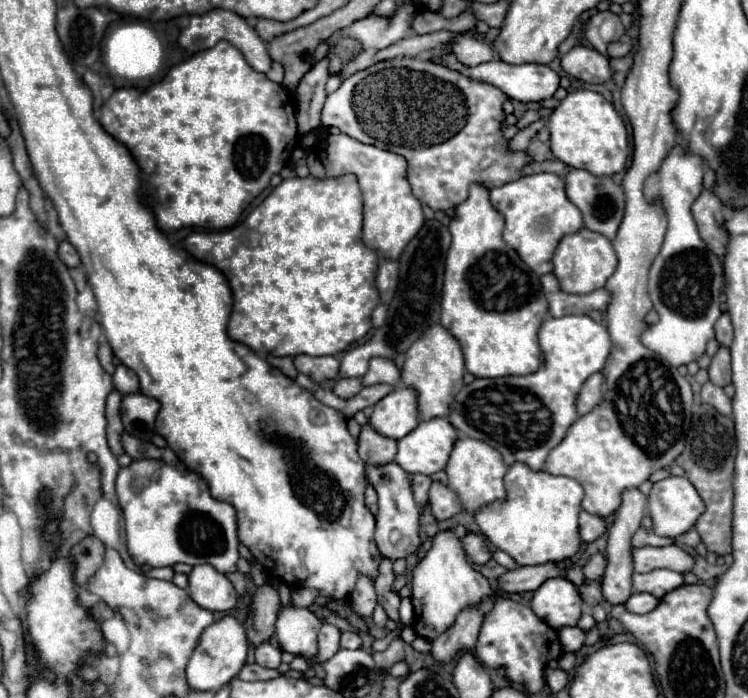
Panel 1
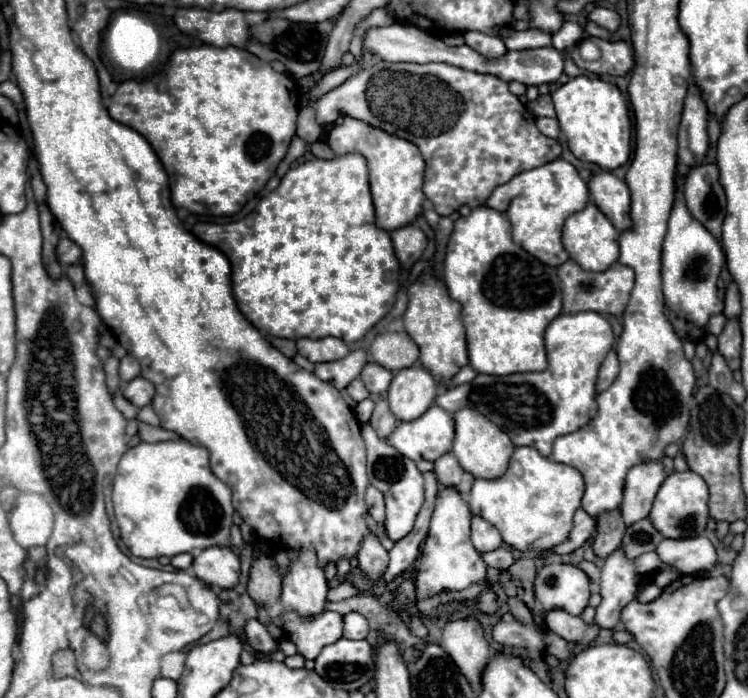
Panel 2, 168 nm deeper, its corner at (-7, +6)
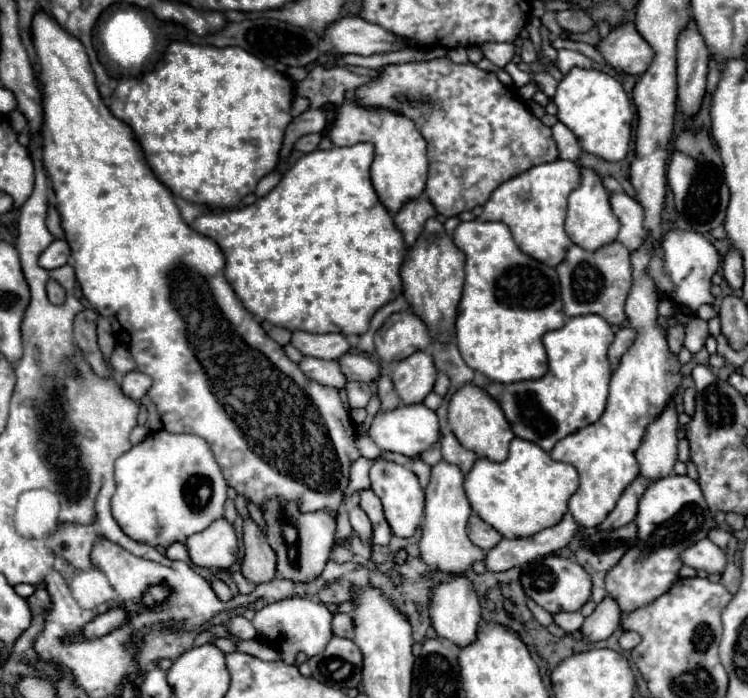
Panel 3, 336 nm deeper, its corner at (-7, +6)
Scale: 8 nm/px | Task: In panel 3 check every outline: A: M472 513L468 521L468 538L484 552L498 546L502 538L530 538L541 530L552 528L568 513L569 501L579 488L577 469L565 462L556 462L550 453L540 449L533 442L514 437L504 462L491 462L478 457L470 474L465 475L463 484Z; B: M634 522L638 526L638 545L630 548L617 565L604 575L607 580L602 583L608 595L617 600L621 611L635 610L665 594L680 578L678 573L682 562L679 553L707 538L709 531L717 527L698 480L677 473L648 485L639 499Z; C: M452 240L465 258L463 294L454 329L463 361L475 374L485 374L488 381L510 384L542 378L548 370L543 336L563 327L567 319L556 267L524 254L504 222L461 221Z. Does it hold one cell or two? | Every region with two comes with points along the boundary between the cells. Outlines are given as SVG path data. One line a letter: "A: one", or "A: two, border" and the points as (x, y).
A: two, border (472, 511), (491, 525), (502, 537)
B: one
C: one

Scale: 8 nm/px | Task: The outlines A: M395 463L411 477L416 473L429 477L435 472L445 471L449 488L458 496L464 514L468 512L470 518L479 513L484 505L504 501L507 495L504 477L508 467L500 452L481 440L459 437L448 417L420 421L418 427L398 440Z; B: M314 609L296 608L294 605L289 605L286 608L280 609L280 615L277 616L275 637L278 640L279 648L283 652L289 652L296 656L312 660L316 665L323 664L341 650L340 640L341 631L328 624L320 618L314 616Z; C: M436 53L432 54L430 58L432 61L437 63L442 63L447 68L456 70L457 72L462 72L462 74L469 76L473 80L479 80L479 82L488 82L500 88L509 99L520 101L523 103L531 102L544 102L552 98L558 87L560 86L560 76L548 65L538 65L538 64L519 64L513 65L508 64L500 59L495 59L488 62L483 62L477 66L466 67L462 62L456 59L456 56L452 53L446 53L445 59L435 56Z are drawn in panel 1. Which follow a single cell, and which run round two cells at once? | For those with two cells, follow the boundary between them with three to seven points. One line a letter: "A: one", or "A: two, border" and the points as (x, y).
A: two, border (458, 436), (452, 445), (445, 470)
B: two, border (324, 622), (317, 631), (317, 651), (313, 660)
C: one

